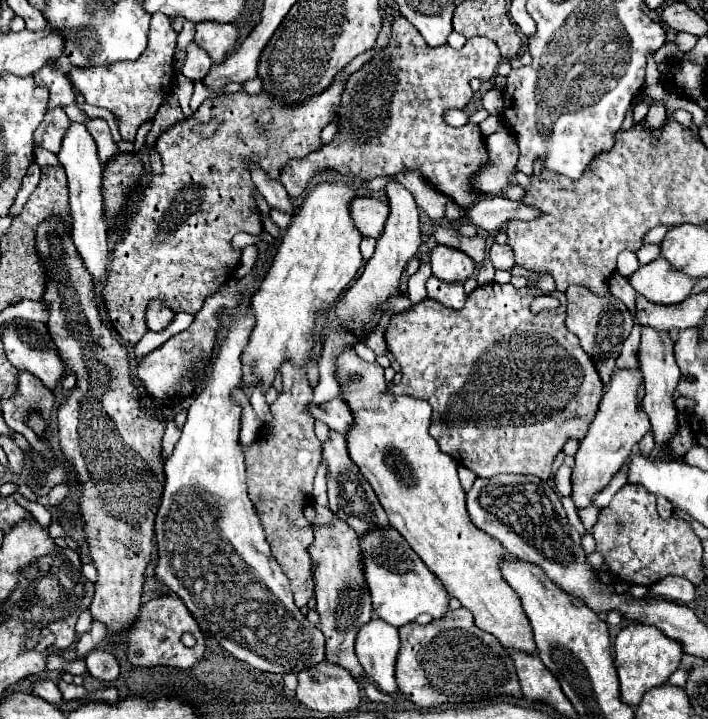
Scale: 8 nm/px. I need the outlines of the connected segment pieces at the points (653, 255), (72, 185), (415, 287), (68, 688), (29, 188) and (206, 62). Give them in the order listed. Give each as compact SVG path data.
M645 244L645 246L641 246L641 248L637 250L637 258L639 258L641 264L649 264L649 262L657 260L659 254L661 254L659 244Z
M71 122L67 128L67 136L63 138L61 150L57 154L59 162L63 164L69 180L69 194L71 194L71 220L73 220L73 242L85 262L85 268L89 274L103 282L107 276L107 264L109 264L109 246L107 246L107 224L103 220L103 196L101 196L101 178L103 178L103 166L99 164L97 146L93 136L87 132L87 128L79 122Z
M421 262L419 270L409 278L409 288L407 288L407 298L412 305L418 304L421 300L427 298L427 290L425 290L425 280L431 276L431 264L429 262Z
M59 682L59 690L63 694L65 700L79 700L87 696L87 690L83 686L75 686L75 684L67 684L67 682Z
M33 162L33 164L29 166L25 178L23 178L23 186L21 186L21 190L19 190L17 198L15 198L15 202L27 202L29 194L33 192L33 188L35 188L37 184L39 184L39 166Z
M191 42L187 46L187 56L185 62L181 66L181 74L189 80L201 80L207 70L211 68L211 58L207 58L207 52L201 46L195 46L195 42Z

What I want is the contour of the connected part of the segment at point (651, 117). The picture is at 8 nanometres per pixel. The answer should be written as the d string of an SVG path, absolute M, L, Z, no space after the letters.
M655 102L649 108L649 114L645 118L645 128L649 132L653 132L653 134L659 134L661 128L665 126L665 122L667 122L667 110L665 110L665 106L661 102Z

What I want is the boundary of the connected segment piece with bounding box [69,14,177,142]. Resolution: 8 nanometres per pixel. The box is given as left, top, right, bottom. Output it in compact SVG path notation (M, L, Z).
M155 14L151 18L147 50L135 62L115 62L105 66L87 66L87 68L73 66L69 70L73 86L85 96L87 104L101 106L113 112L123 140L133 142L137 128L143 122L153 120L157 108L165 102L167 94L171 92L175 82L175 66L173 66L175 40L177 40L177 32L171 26L171 18L163 14Z

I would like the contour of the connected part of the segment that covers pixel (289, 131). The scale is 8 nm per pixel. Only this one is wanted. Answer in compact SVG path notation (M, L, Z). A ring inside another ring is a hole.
M343 68L335 76L333 84L323 90L323 94L315 94L311 98L305 98L303 102L295 102L295 106L279 102L279 98L271 98L271 94L267 92L243 94L245 90L241 90L235 94L209 98L191 118L175 124L159 136L155 148L159 150L163 160L163 174L153 176L151 184L145 190L145 196L137 204L137 214L127 220L125 236L121 242L115 244L111 272L103 288L109 318L125 342L135 344L147 332L145 312L151 300L159 298L161 302L169 302L169 308L173 312L195 314L197 310L201 310L207 296L215 294L219 286L231 280L241 258L241 250L231 250L231 238L237 232L263 232L261 212L255 202L257 188L253 186L249 164L259 164L259 168L263 168L269 178L279 180L279 174L289 160L305 158L307 154L321 150L321 130L337 114L347 78L349 74L345 74Z

